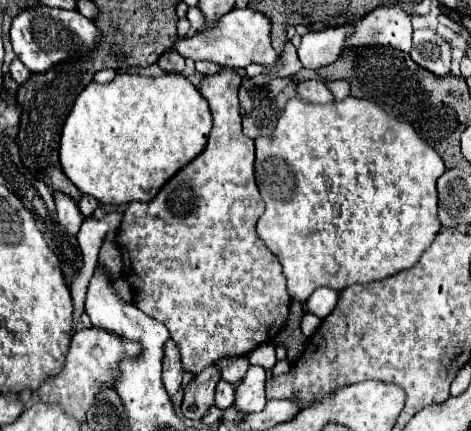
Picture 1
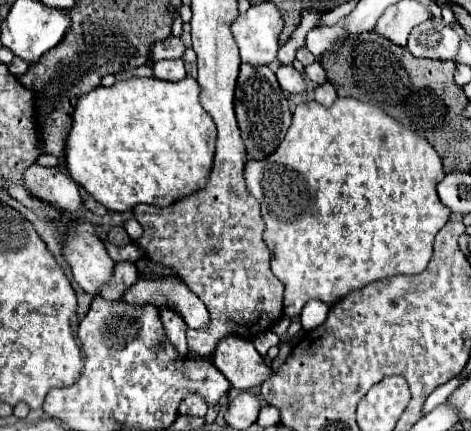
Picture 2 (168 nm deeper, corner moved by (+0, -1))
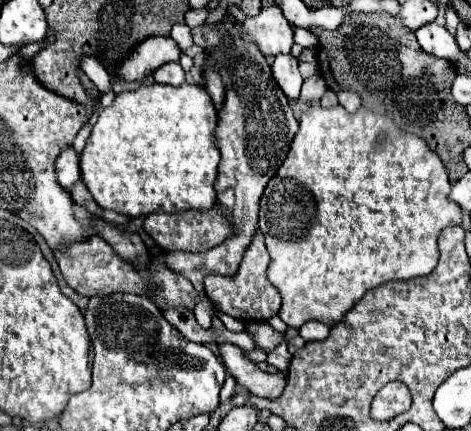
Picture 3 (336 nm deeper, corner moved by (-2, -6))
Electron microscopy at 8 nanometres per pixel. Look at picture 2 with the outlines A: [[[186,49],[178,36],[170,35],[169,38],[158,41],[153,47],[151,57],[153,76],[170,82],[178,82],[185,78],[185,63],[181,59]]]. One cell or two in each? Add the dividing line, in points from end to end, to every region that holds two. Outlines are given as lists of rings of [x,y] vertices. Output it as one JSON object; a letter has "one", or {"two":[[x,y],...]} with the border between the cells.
{"A":{"two":[[180,59],[162,58],[152,62]]}}

